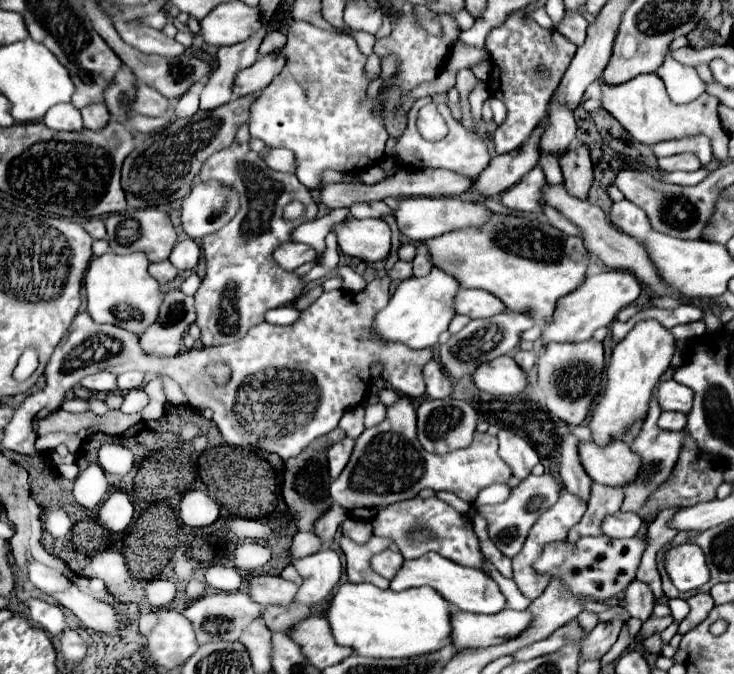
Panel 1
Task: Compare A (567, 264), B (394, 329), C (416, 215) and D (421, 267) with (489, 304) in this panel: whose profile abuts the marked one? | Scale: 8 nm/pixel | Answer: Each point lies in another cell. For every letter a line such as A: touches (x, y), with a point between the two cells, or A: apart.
A: touches (487, 291)
B: touches (453, 302)
C: apart
D: apart

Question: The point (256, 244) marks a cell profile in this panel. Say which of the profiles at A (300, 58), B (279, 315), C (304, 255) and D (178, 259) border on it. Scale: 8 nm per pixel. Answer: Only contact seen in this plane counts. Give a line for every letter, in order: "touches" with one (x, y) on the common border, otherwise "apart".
A: touches (302, 183)
B: touches (275, 307)
C: touches (276, 262)
D: touches (200, 251)

